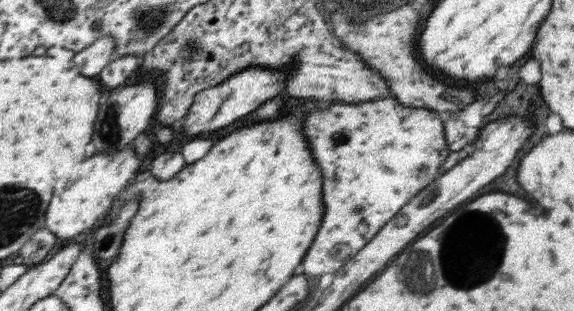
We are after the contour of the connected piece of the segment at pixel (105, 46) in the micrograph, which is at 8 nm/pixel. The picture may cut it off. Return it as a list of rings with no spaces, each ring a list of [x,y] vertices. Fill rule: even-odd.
[[[104,35],[98,37],[84,50],[76,53],[73,59],[76,61],[78,69],[82,70],[84,74],[96,76],[114,59],[114,48],[116,48],[116,45],[112,35]]]

